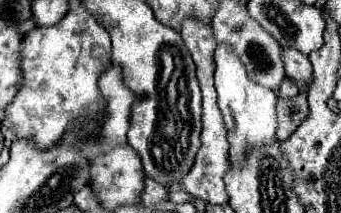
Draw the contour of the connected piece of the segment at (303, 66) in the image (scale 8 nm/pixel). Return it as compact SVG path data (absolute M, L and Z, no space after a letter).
M283 49L283 63L285 63L285 73L289 75L289 79L311 85L313 69L307 55L301 55L295 49Z

